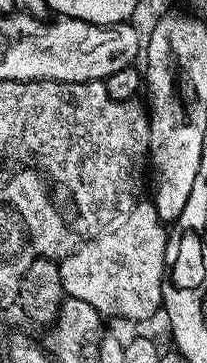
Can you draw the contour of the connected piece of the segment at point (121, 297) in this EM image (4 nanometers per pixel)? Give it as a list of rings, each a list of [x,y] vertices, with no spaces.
[[[138,200],[123,223],[61,258],[59,279],[63,279],[65,296],[91,303],[105,319],[122,317],[125,321],[145,321],[155,316],[163,305],[161,286],[167,276],[167,254],[171,249],[171,237],[169,241],[165,229],[166,222],[162,221],[152,200]]]

